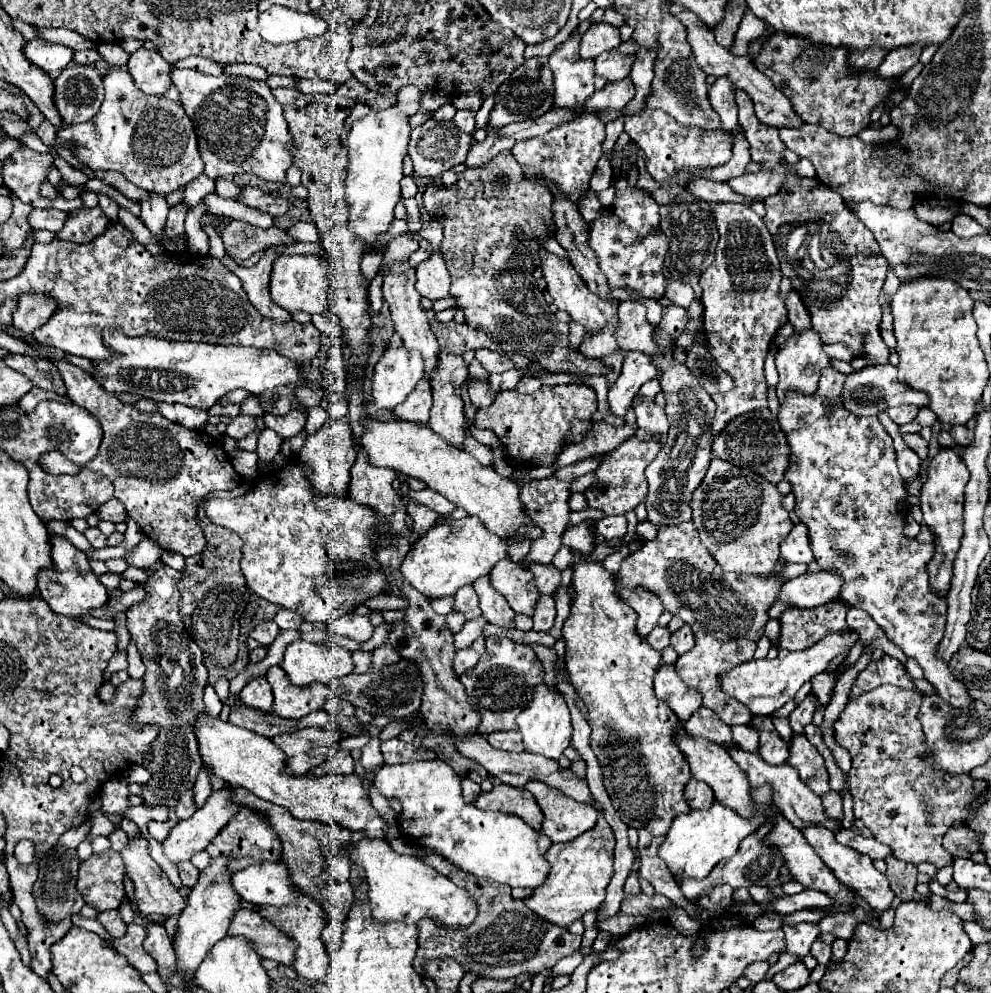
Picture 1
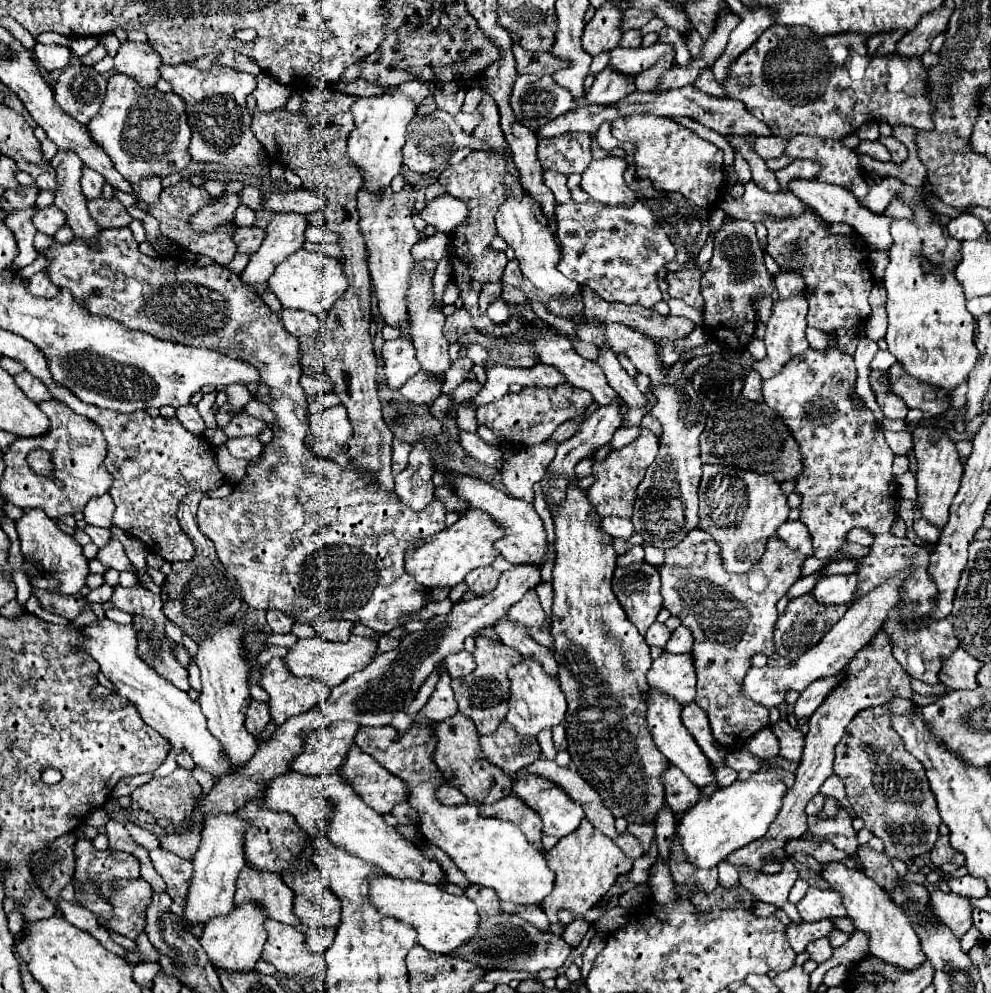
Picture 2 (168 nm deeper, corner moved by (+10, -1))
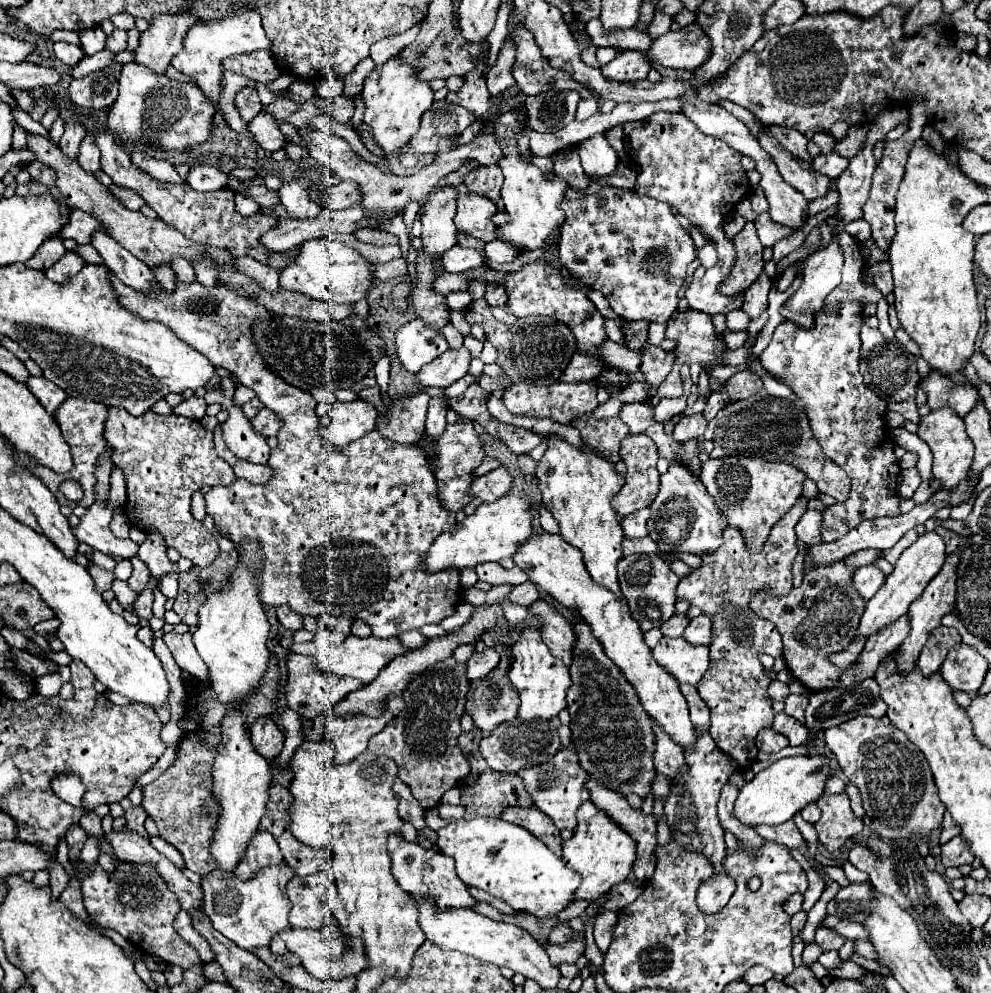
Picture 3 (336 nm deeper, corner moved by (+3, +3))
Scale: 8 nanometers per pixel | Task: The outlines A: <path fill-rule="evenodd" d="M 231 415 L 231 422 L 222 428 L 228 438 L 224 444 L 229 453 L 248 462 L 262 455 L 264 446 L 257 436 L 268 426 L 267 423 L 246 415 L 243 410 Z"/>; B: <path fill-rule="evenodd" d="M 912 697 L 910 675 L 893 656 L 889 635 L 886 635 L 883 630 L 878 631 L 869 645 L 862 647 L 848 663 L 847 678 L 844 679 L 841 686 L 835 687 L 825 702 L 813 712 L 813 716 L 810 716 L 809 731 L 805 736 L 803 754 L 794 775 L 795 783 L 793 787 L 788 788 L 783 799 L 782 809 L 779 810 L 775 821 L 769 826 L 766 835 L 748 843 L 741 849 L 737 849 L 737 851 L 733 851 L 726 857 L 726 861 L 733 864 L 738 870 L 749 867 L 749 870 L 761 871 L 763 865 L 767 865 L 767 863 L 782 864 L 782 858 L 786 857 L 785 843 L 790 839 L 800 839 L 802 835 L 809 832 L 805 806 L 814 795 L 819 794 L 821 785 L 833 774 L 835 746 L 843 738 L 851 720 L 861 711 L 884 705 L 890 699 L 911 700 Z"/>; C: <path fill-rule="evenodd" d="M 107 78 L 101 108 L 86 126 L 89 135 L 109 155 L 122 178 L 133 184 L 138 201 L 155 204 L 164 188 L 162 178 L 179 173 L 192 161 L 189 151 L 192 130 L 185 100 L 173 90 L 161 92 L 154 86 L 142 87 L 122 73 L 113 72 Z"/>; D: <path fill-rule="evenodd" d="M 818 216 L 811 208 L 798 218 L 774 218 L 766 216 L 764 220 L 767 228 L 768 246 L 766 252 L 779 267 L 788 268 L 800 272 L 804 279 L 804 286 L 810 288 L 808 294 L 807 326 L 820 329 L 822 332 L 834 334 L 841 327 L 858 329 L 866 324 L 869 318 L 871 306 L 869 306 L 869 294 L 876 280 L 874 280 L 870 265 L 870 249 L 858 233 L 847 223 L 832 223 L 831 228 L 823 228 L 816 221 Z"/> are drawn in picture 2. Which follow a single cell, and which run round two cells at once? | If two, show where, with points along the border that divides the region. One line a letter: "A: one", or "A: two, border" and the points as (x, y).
A: two, border (256, 437), (244, 435), (228, 438)
B: one
C: two, border (161, 178), (151, 175), (137, 181), (133, 185)
D: one

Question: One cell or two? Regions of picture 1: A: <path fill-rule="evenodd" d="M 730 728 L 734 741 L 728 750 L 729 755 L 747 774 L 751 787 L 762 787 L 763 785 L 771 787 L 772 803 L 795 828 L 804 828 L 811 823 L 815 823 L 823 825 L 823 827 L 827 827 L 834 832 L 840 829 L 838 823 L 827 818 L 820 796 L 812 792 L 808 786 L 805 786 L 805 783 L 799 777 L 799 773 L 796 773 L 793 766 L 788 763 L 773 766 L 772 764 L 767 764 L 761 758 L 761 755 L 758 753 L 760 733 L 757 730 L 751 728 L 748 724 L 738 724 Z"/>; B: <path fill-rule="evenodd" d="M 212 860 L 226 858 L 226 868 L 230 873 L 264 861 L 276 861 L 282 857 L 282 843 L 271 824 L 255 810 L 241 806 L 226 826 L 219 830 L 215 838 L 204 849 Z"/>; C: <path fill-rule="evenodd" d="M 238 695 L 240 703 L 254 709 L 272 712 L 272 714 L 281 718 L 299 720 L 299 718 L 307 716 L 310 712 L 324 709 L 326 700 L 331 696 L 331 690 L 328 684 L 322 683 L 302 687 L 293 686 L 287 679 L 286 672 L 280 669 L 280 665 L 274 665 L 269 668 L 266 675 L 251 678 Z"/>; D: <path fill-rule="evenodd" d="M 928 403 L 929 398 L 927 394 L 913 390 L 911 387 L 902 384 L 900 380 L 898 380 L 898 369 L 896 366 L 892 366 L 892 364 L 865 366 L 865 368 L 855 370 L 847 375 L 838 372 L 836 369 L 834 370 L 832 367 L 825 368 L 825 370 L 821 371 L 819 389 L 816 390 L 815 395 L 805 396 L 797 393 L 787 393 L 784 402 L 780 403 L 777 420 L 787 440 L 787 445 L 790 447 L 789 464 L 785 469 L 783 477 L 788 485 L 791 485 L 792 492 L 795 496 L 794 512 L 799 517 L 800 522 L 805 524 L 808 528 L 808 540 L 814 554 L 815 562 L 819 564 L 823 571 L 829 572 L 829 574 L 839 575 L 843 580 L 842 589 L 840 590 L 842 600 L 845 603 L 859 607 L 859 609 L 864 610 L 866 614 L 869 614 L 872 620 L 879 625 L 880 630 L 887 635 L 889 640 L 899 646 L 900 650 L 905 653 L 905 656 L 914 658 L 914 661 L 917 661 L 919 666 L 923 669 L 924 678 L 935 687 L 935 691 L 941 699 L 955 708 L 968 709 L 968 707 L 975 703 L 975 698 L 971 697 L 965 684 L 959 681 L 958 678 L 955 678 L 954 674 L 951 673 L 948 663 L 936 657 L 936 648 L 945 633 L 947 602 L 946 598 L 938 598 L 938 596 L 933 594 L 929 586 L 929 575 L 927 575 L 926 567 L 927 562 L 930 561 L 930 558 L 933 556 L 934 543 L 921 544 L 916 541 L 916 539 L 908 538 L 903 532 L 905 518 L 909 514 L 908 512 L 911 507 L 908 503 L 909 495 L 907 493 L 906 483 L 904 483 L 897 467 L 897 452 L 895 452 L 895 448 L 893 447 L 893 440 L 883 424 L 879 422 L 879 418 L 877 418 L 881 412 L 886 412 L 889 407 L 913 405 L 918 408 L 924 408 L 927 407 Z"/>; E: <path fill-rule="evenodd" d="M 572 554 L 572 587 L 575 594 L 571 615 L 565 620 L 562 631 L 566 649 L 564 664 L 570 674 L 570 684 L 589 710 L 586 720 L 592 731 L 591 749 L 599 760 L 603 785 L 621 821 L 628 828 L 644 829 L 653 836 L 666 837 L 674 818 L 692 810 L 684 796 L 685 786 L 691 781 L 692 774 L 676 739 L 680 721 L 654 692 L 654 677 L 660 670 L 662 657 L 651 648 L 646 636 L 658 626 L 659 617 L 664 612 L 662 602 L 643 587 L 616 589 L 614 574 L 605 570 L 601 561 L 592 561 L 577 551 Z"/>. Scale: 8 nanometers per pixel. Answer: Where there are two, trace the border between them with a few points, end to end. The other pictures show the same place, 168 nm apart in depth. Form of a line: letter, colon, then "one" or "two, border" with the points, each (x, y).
A: two, border (733, 742), (738, 743), (744, 749), (758, 754)
B: one
C: two, border (265, 675), (268, 677), (273, 696), (271, 703), (272, 711)
D: two, border (846, 375), (840, 393), (842, 406), (856, 417), (876, 416)
E: two, border (618, 589), (618, 597), (636, 614), (635, 630), (645, 638)

